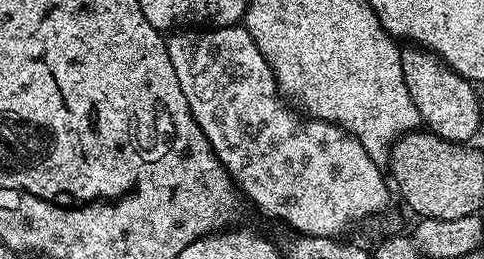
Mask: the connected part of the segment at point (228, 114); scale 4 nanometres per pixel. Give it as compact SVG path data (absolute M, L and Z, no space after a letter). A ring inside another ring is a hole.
M246 26L179 29L168 34L166 41L173 69L177 69L177 81L181 81L185 101L189 101L197 125L201 125L209 145L231 175L236 188L255 202L257 210L264 211L271 219L288 223L292 232L301 235L339 237L358 219L367 219L386 209L389 183L384 172L383 175L379 172L382 171L380 164L369 157L359 139L338 123L314 117L302 119L287 104L290 102L281 94L269 61Z

